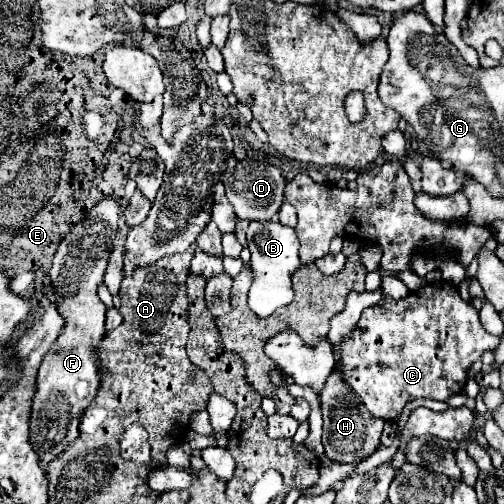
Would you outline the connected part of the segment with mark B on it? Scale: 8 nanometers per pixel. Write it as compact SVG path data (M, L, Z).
M250 222L246 232L248 248L252 252L250 268L254 272L254 282L248 292L248 306L260 316L270 316L280 306L286 306L292 302L292 282L290 276L298 270L300 258L300 240L296 236L296 230L290 226L284 226L280 222Z

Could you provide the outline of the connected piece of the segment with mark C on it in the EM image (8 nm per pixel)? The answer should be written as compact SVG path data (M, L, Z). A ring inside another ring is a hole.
M426 284L420 290L430 290L430 294L412 292L404 300L386 296L376 306L366 308L358 320L358 326L338 344L340 374L344 376L344 384L360 398L372 416L386 422L398 422L404 406L416 398L446 402L450 396L462 392L472 362L480 360L484 350L494 350L500 342L498 336L492 336L482 328L478 310L460 298L454 284Z

